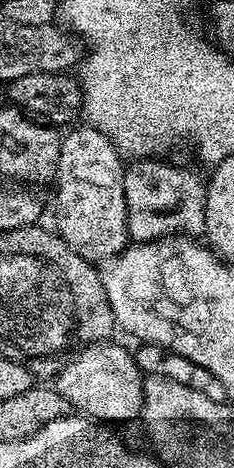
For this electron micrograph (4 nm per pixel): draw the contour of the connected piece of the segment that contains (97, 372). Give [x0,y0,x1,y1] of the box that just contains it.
[55,342,145,425]

